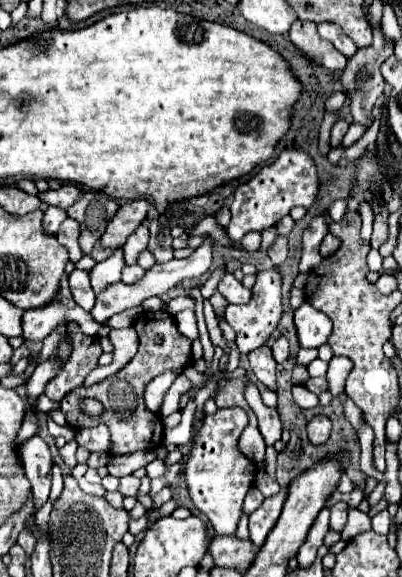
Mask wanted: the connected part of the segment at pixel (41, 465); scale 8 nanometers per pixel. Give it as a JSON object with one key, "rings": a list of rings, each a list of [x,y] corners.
{"rings":[[[36,434],[20,444],[20,458],[24,462],[24,470],[28,480],[32,482],[34,492],[34,508],[40,510],[48,502],[50,492],[50,480],[46,480],[46,474],[52,466],[52,454],[46,446],[46,442]]]}

